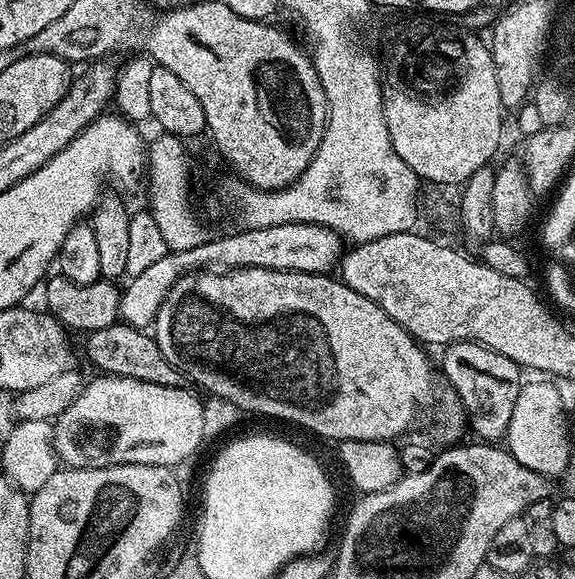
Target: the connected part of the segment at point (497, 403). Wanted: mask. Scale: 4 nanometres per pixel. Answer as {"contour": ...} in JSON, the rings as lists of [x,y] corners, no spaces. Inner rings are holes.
{"contour":[[[456,341],[444,346],[441,367],[446,379],[457,393],[458,402],[472,429],[482,442],[500,442],[510,425],[515,399],[521,386],[520,366],[475,341]]]}

